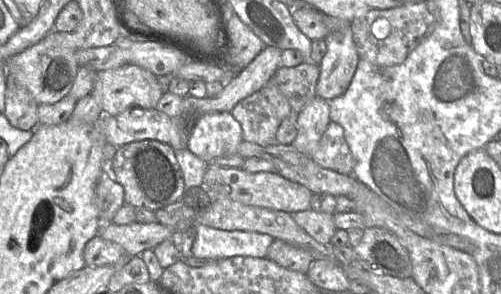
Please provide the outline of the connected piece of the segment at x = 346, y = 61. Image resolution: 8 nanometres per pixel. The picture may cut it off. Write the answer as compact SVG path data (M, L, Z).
M350 27L329 33L325 42L327 51L319 65L316 97L330 101L345 94L349 88L359 55Z

